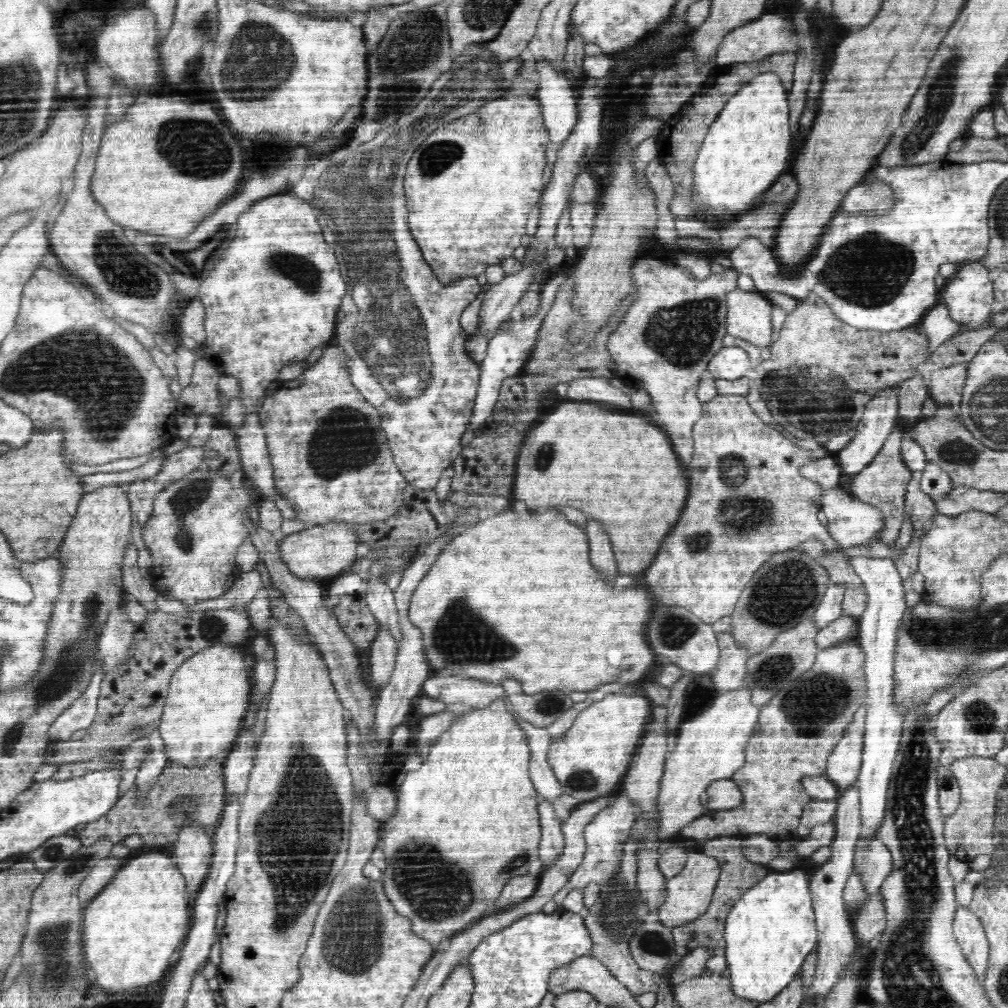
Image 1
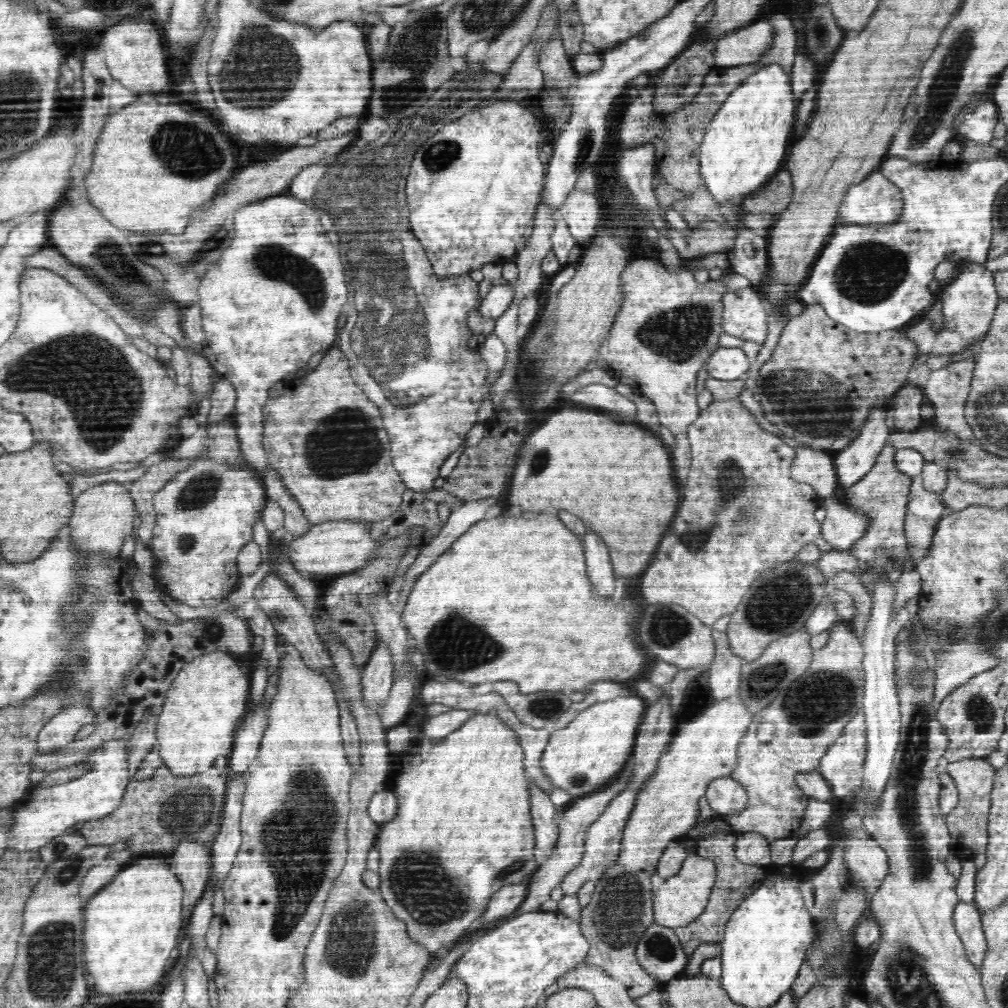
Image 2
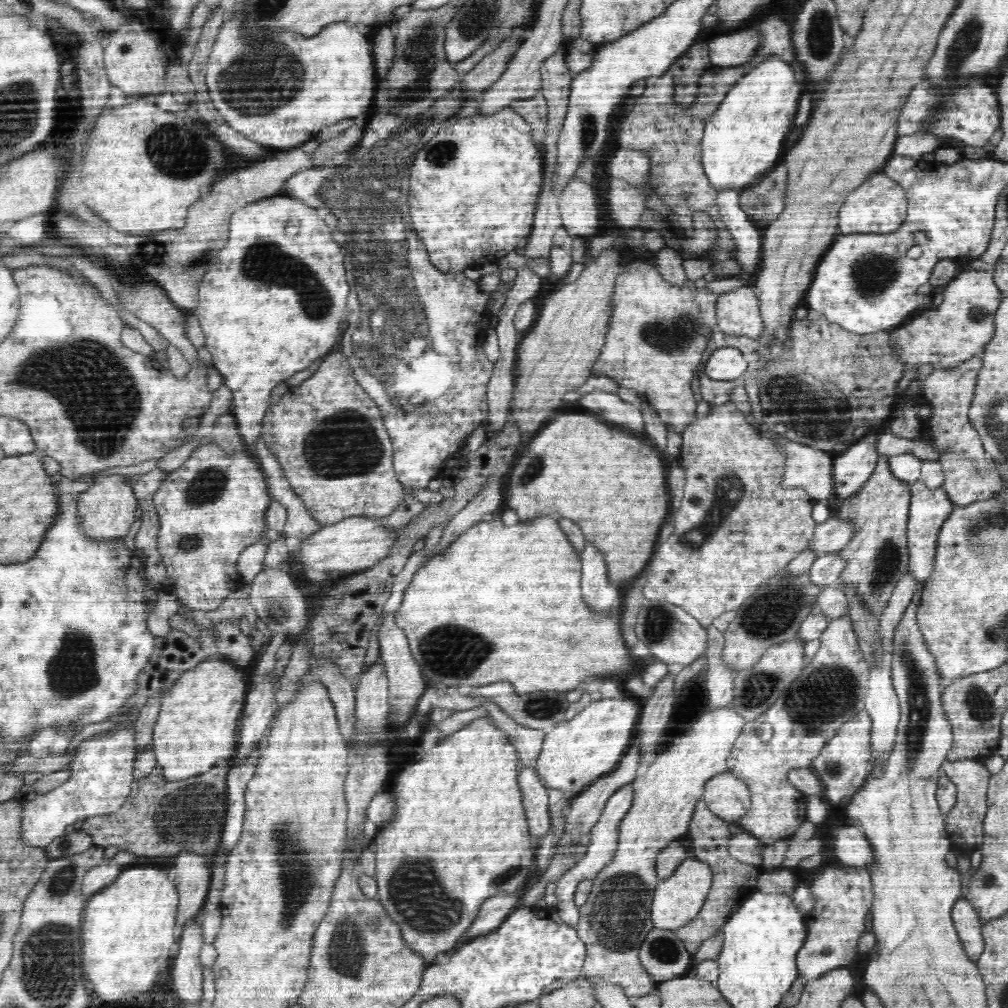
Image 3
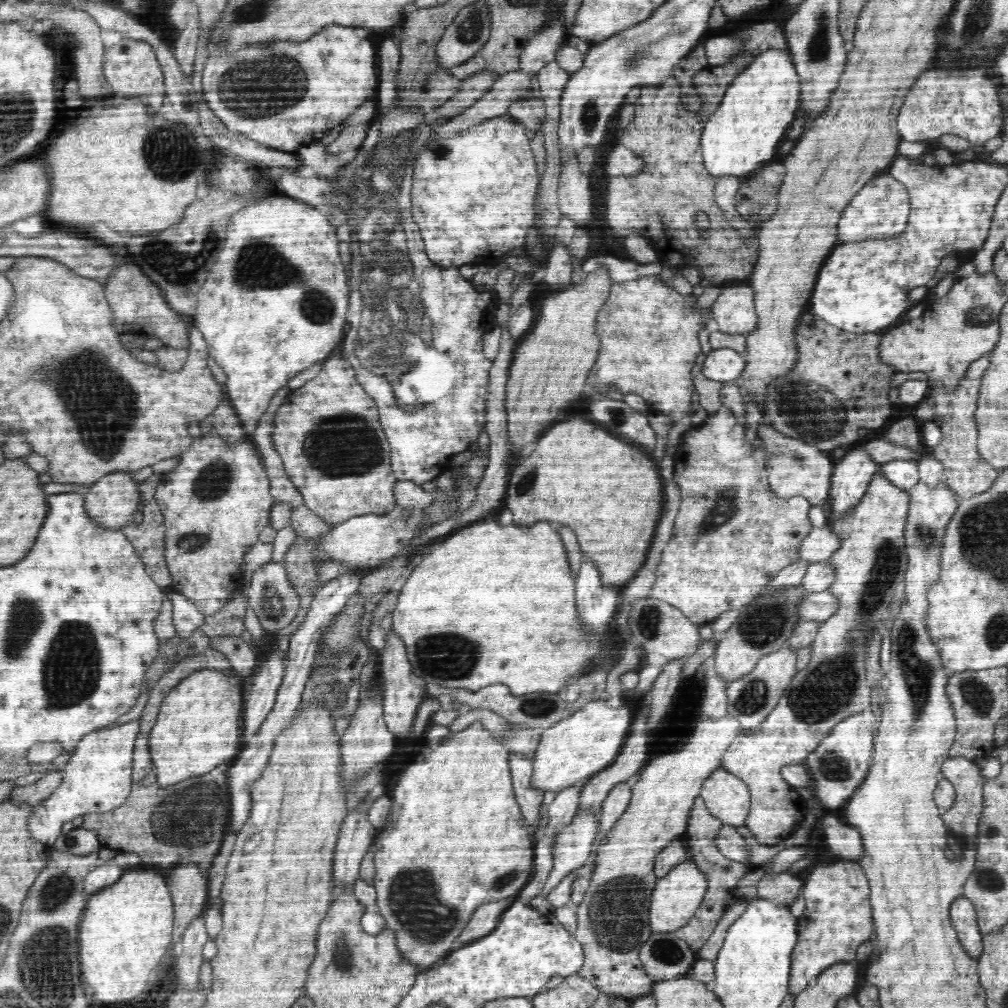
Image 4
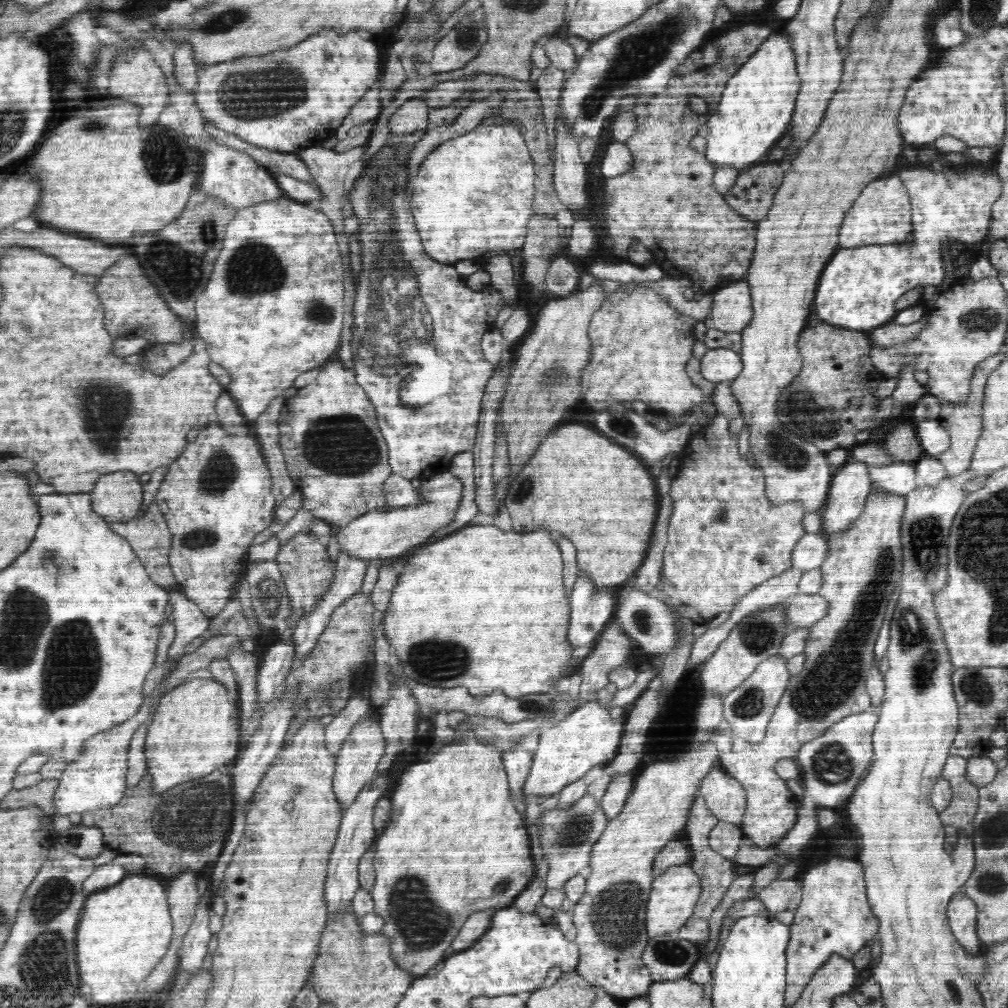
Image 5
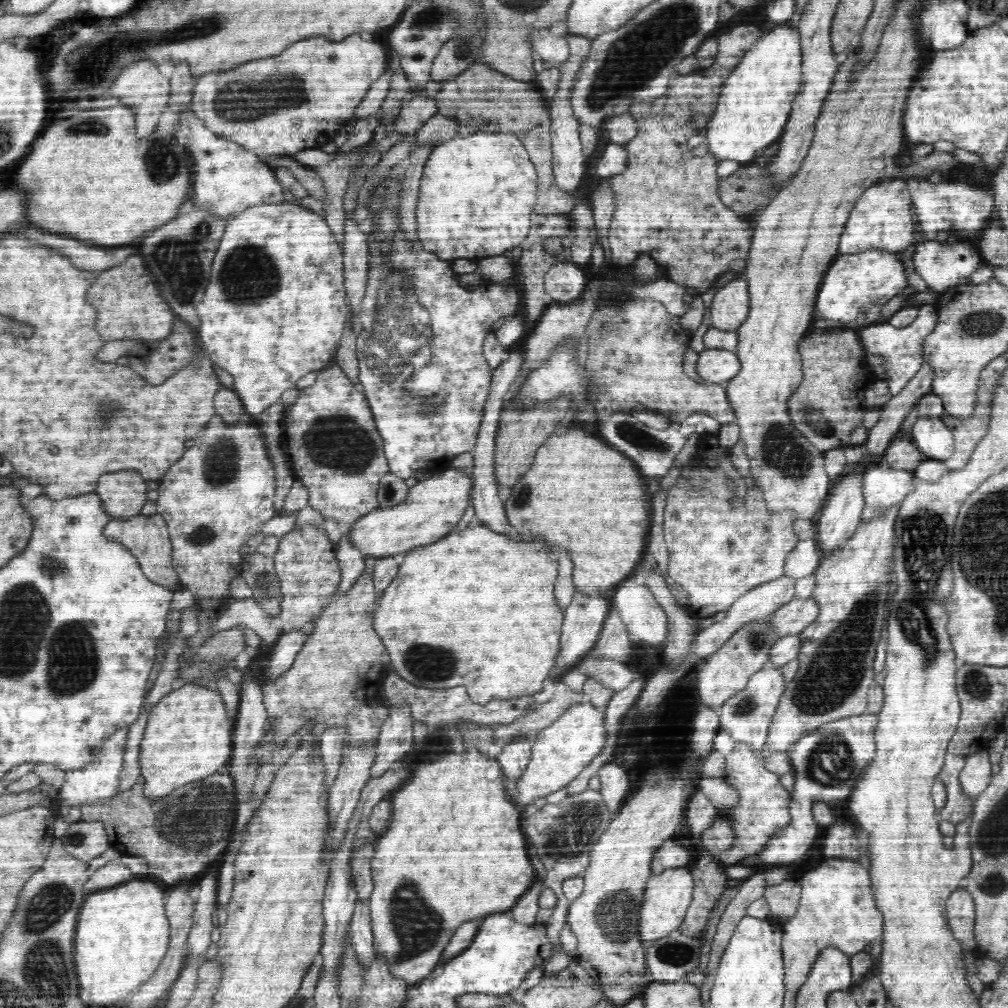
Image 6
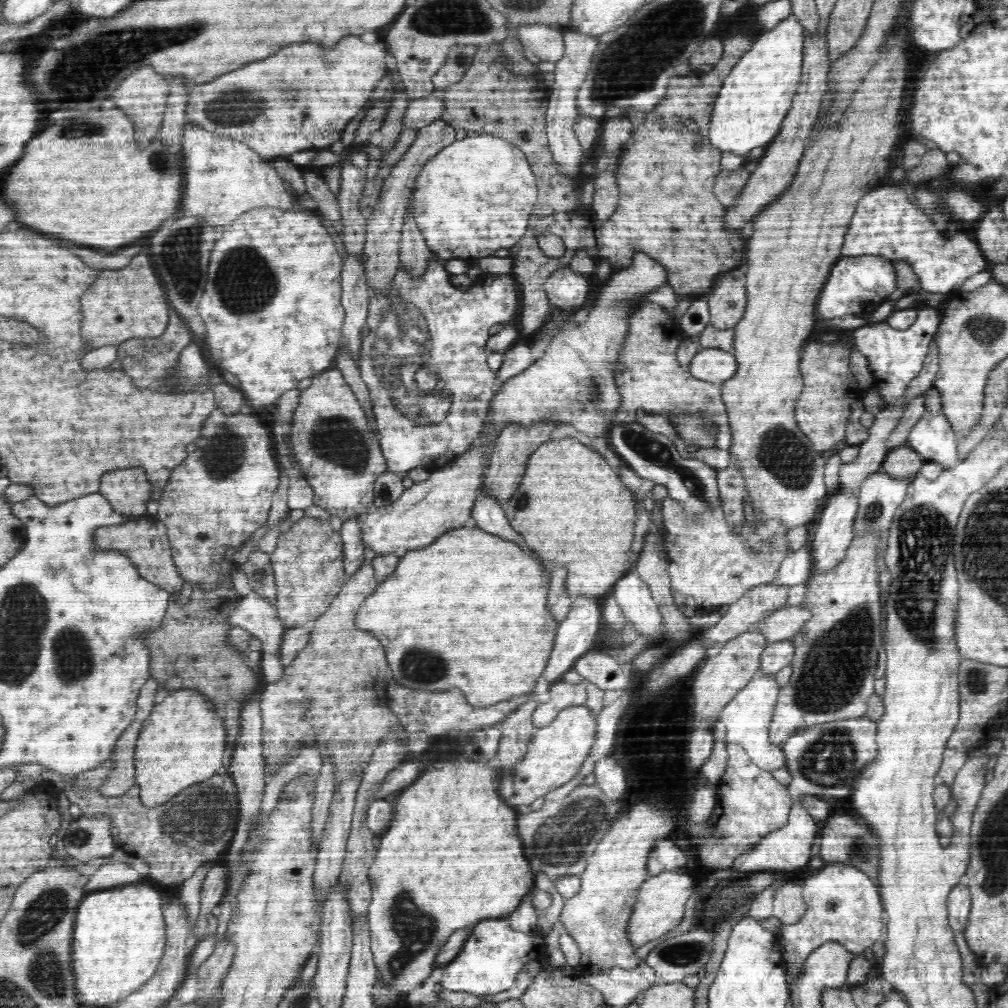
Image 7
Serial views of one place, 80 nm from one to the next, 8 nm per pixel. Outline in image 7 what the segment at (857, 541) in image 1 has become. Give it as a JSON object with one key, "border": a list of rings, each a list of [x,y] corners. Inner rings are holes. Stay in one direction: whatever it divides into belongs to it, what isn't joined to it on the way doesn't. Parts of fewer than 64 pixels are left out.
{"border":[[[804,544],[797,551],[788,554],[778,567],[777,577],[769,584],[792,587],[802,582],[808,582],[812,576],[814,560],[811,548]]]}

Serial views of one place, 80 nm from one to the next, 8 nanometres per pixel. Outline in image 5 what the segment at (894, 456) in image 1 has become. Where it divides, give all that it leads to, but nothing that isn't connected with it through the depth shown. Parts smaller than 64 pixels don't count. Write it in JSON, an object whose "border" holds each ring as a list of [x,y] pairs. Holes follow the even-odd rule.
{"border":[[[874,487],[874,490],[871,490],[866,498],[866,502],[862,508],[862,514],[860,514],[858,518],[854,520],[854,523],[852,523],[850,527],[847,527],[846,530],[839,531],[838,534],[834,534],[834,538],[829,539],[828,552],[825,556],[824,562],[820,566],[823,583],[820,587],[820,590],[817,592],[818,594],[822,595],[822,598],[827,600],[829,609],[826,611],[826,614],[820,620],[818,620],[818,622],[816,622],[816,624],[813,624],[811,627],[809,627],[808,642],[806,642],[805,652],[803,653],[806,655],[804,670],[802,670],[802,672],[800,672],[800,674],[797,676],[790,677],[788,687],[786,688],[785,693],[782,695],[778,707],[775,709],[774,715],[767,726],[766,734],[764,738],[762,738],[762,742],[752,743],[748,742],[746,739],[734,737],[732,738],[734,748],[731,748],[731,751],[719,756],[721,766],[724,766],[722,770],[726,770],[726,773],[732,776],[732,778],[736,779],[736,781],[738,781],[740,785],[744,786],[744,789],[746,790],[746,810],[743,820],[740,821],[738,825],[743,832],[743,838],[749,838],[751,844],[757,846],[758,848],[776,845],[780,838],[784,838],[785,834],[792,829],[792,826],[796,825],[794,822],[797,822],[796,802],[798,798],[794,796],[792,792],[785,790],[783,779],[780,778],[780,776],[778,776],[776,771],[773,769],[774,764],[780,761],[780,758],[794,758],[805,742],[812,741],[813,738],[820,737],[826,729],[836,724],[836,722],[842,721],[845,717],[848,717],[852,714],[865,712],[867,711],[866,708],[868,708],[868,710],[872,710],[871,696],[867,690],[867,679],[870,670],[873,668],[876,638],[878,638],[878,632],[880,632],[880,628],[882,628],[882,622],[884,622],[884,616],[886,616],[886,608],[888,608],[888,602],[890,602],[890,592],[896,588],[896,584],[900,584],[901,582],[900,574],[902,574],[903,558],[903,549],[901,548],[901,522],[903,520],[903,514],[905,513],[905,504],[906,501],[904,496],[900,494],[886,494],[884,490],[881,490],[881,487]]]}

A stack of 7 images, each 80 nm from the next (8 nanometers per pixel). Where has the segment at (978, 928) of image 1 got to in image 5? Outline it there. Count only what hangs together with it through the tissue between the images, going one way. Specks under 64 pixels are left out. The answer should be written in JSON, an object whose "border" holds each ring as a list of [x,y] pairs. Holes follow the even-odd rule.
{"border":[[[962,890],[956,893],[947,906],[947,917],[957,941],[969,954],[980,950],[981,939],[977,935],[977,908],[975,902]]]}

